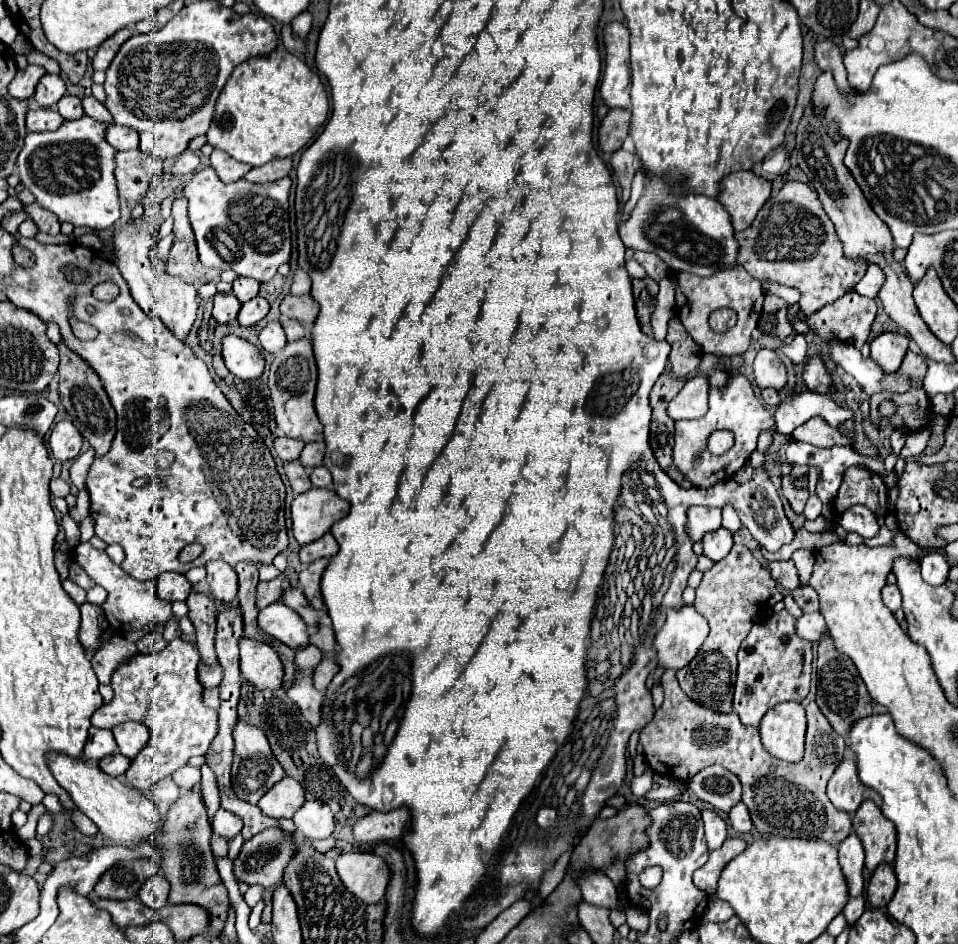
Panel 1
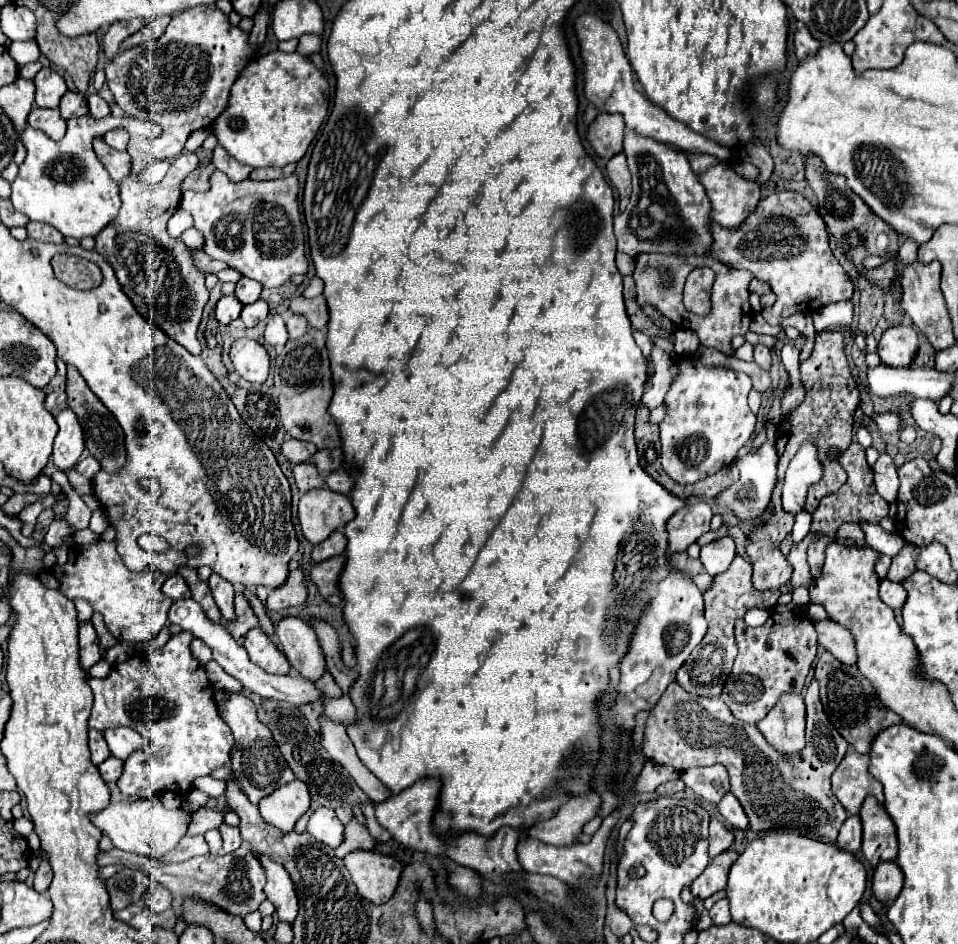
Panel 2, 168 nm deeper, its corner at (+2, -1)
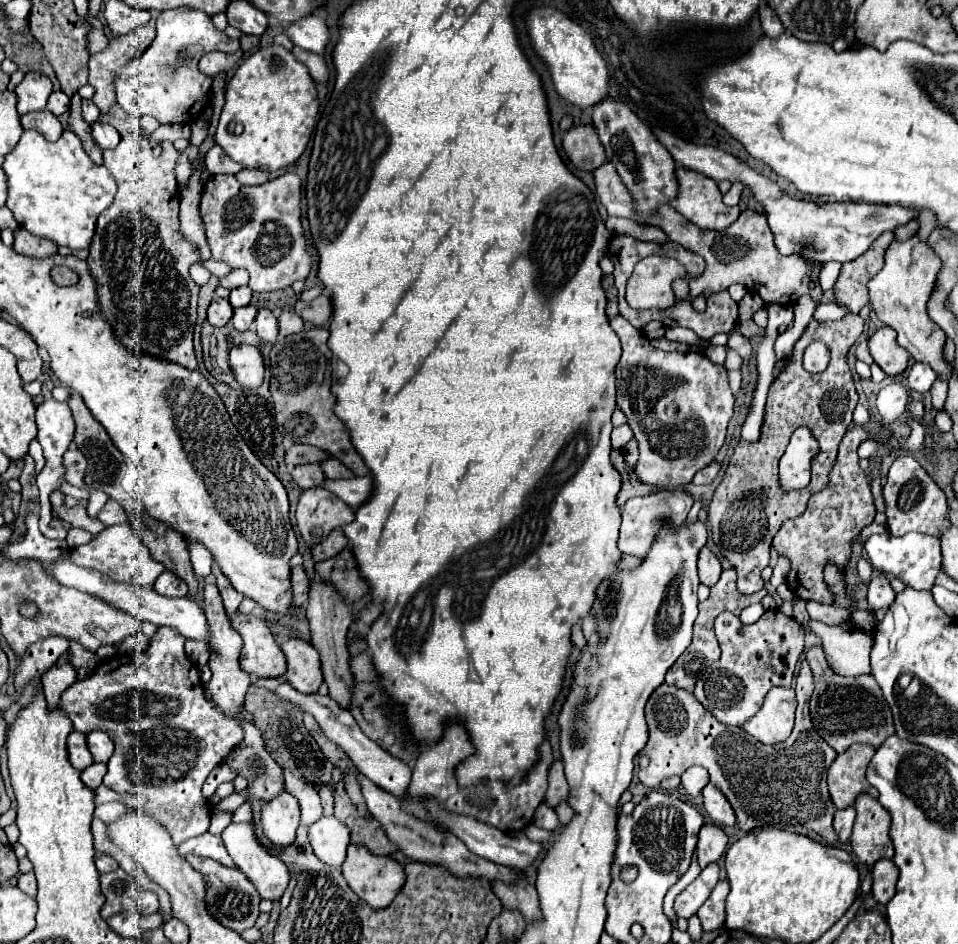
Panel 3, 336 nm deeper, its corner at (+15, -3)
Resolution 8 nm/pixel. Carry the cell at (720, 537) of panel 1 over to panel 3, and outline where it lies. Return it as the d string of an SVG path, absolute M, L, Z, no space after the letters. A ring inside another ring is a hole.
M704 548L700 552L700 558L698 558L698 574L700 574L700 582L704 586L714 586L720 578L720 572L722 572L722 566L718 562L718 558L712 554L710 548Z

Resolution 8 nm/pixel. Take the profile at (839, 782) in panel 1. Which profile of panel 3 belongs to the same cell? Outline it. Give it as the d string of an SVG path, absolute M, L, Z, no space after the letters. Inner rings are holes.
M852 744L846 752L838 754L828 770L828 790L836 808L846 808L854 804L856 796L862 792L878 796L866 780L866 768L878 748L872 744Z

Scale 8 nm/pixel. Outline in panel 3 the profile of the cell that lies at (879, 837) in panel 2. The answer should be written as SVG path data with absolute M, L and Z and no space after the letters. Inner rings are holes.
M860 794L856 798L856 822L850 836L854 854L868 866L882 858L892 858L894 848L888 836L890 816L882 804L870 794Z

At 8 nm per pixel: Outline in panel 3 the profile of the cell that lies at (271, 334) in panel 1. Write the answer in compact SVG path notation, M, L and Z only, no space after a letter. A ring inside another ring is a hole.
M260 308L254 320L254 330L264 342L274 342L278 336L278 318L270 308Z

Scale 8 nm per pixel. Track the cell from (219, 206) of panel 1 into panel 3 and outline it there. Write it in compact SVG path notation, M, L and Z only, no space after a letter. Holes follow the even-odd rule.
M216 174L204 184L200 216L206 226L208 246L214 260L250 272L252 292L284 290L296 280L306 280L312 268L308 240L302 230L302 180L284 174L260 186L244 186L234 176ZM254 248L254 256L252 256Z

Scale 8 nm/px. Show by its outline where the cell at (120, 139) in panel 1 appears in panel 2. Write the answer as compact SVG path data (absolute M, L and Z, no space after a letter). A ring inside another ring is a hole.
M115 128L115 130L109 130L103 140L115 148L115 150L127 150L127 142L129 142L129 134L123 130L123 128Z

